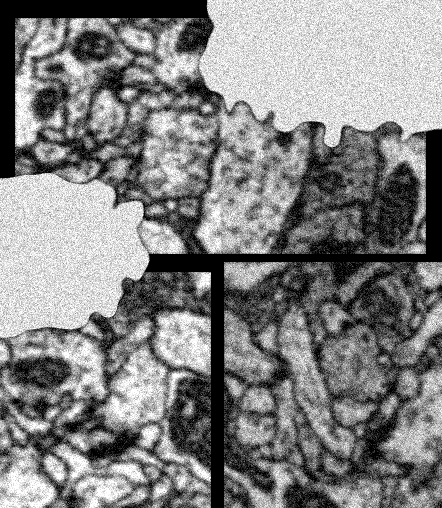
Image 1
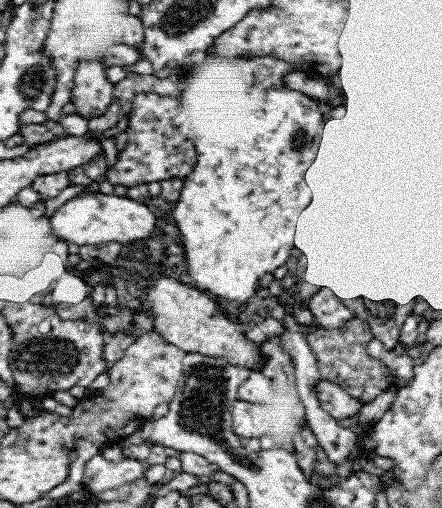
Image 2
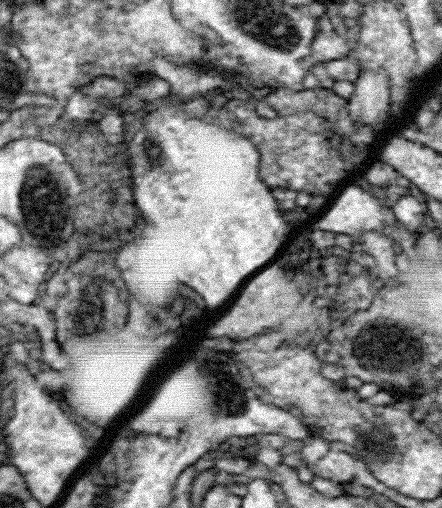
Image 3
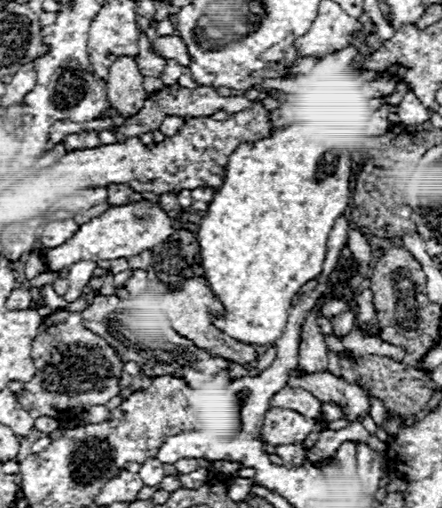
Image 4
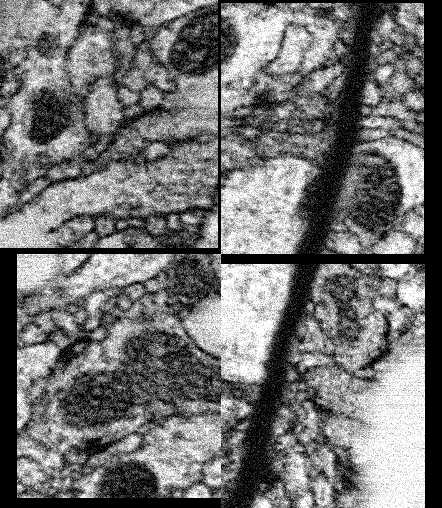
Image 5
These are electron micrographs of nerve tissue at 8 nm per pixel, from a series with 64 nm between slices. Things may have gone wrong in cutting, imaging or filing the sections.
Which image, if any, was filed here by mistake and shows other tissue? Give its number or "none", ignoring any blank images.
none

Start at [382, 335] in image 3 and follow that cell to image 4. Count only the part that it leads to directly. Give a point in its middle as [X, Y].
[75, 369]

